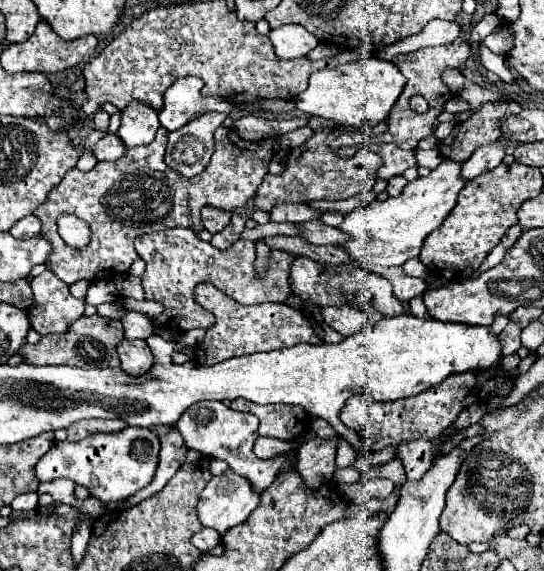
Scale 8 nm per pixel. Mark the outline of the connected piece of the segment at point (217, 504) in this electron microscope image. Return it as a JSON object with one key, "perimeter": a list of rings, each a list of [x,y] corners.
{"perimeter":[[[229,469],[223,475],[217,475],[207,483],[207,487],[203,489],[203,493],[199,497],[197,517],[199,517],[203,527],[211,527],[219,533],[225,533],[227,529],[231,529],[235,525],[241,525],[253,513],[253,509],[257,509],[259,503],[261,503],[261,497],[251,487],[251,483],[245,477],[241,477],[241,475],[237,475]]]}

